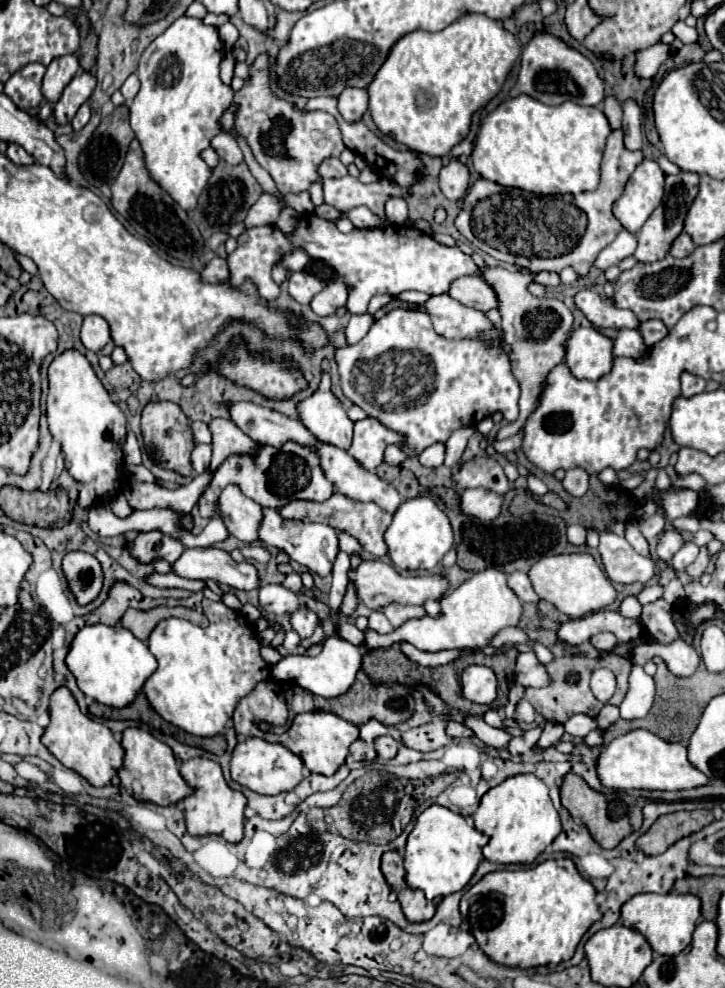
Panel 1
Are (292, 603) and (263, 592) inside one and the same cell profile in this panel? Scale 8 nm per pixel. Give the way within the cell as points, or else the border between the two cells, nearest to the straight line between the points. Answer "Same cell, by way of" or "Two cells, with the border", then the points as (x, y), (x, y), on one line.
Same cell, by way of (278, 594)

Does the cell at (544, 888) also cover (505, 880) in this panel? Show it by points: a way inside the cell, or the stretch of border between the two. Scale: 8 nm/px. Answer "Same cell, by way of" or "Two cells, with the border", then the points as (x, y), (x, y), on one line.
Same cell, by way of (525, 885)

